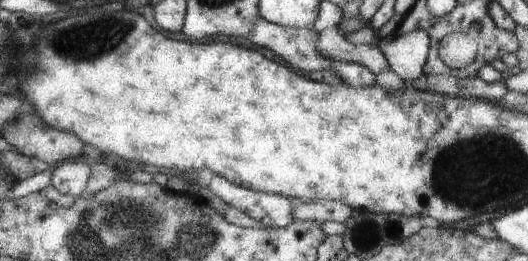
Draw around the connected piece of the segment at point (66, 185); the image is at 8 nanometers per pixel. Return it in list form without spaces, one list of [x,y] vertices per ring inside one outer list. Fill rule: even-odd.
[[[80,160],[62,161],[51,169],[51,185],[56,192],[78,197],[86,186],[90,165]]]

